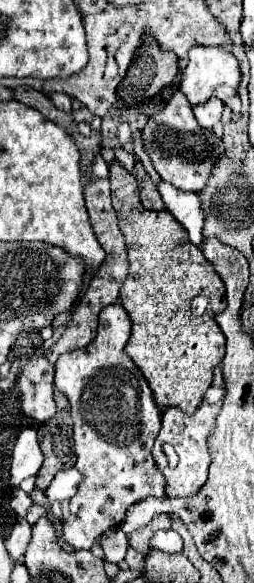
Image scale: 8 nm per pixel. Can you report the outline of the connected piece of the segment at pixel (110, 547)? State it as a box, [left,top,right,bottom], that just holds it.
[101,527,127,563]

